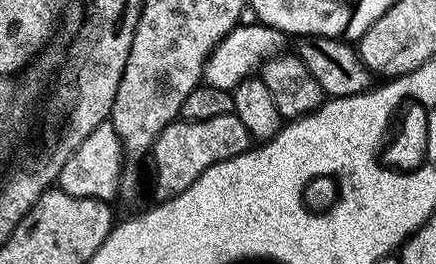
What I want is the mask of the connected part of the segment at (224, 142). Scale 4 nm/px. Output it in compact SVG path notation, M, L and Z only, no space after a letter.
M235 112L217 115L217 119L204 121L184 121L176 119L156 135L149 152L150 160L155 160L155 201L162 203L171 197L181 195L185 187L192 185L209 167L225 159L233 159L252 148L253 139L245 131L245 123Z

